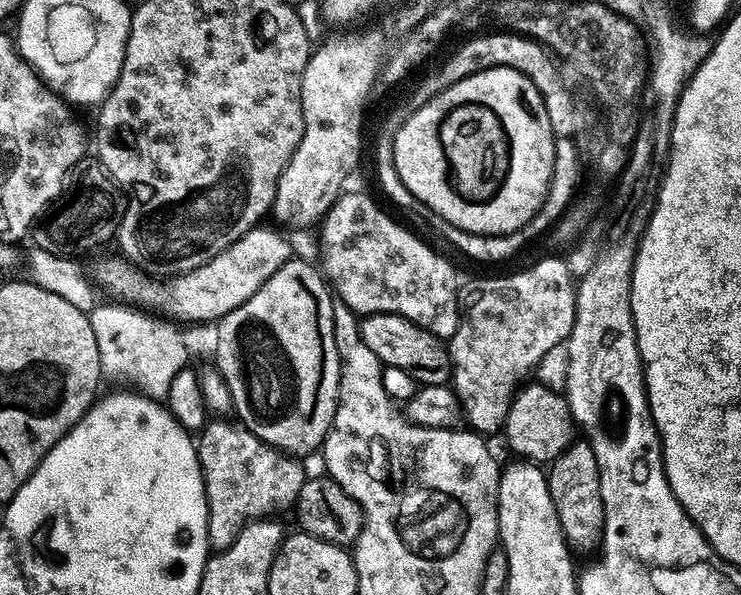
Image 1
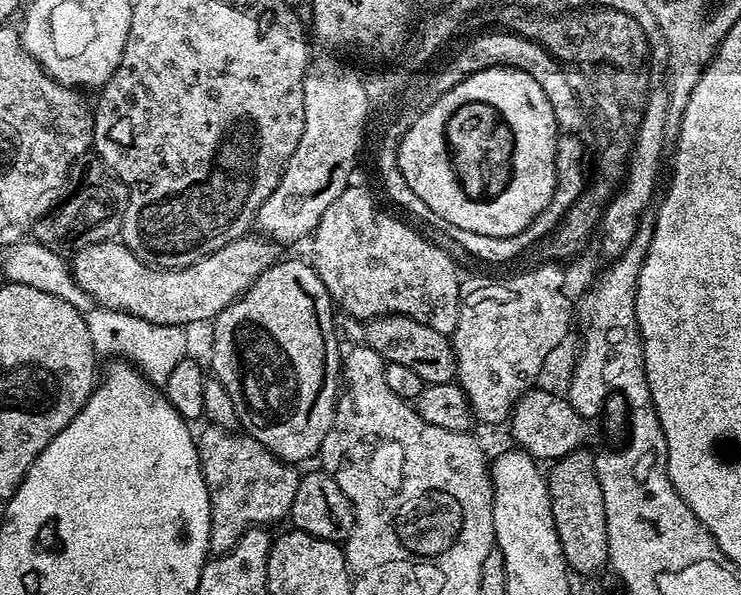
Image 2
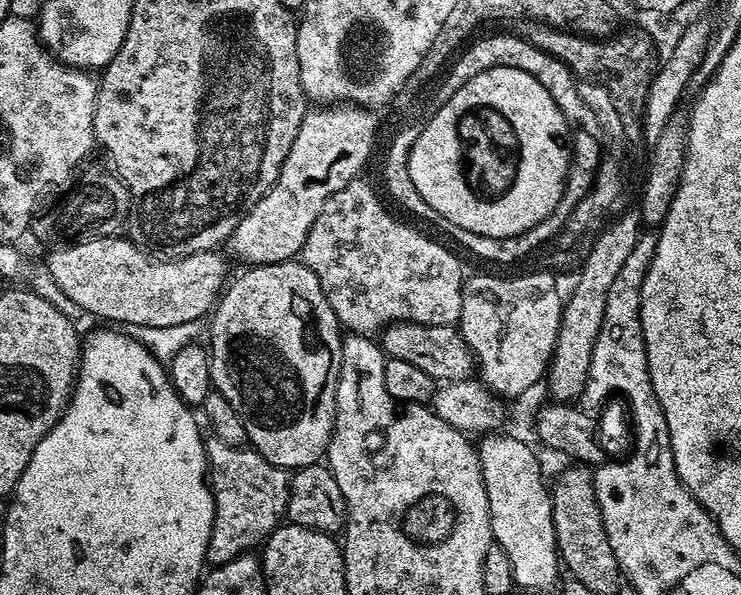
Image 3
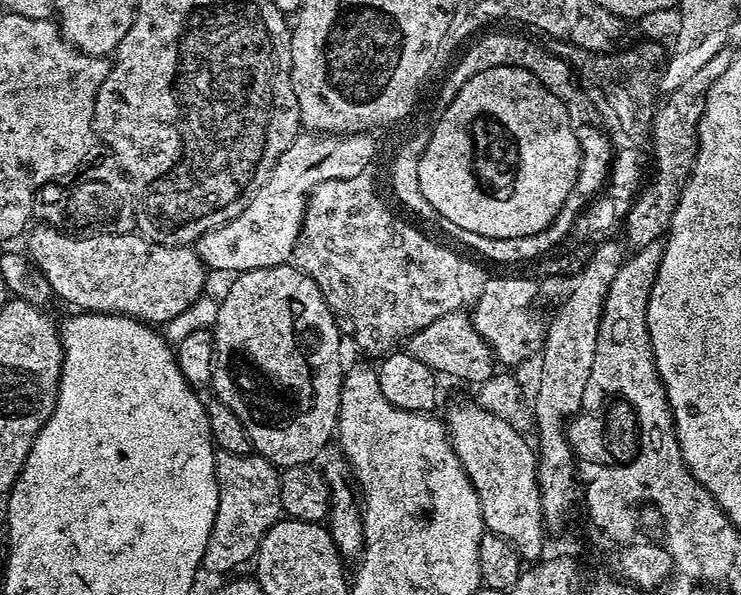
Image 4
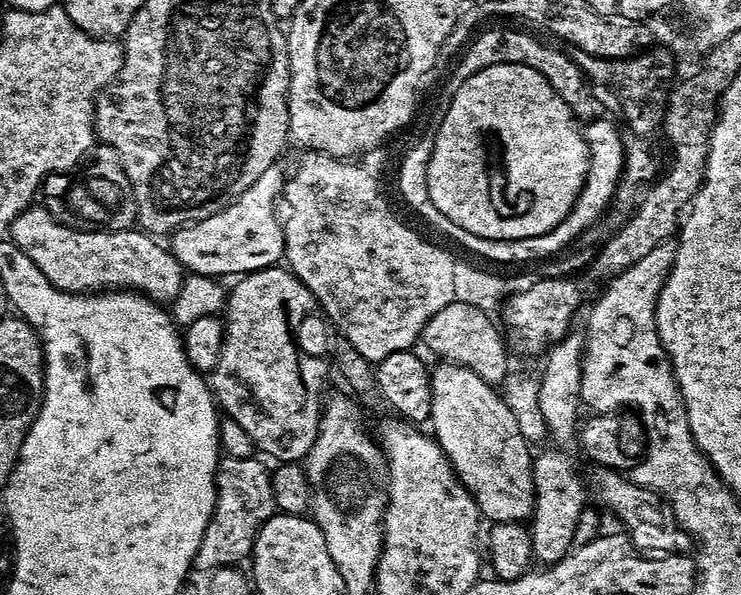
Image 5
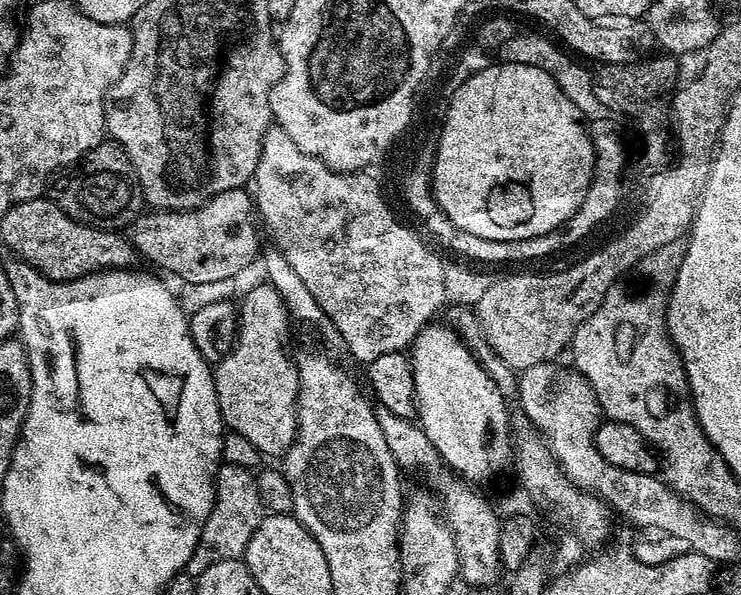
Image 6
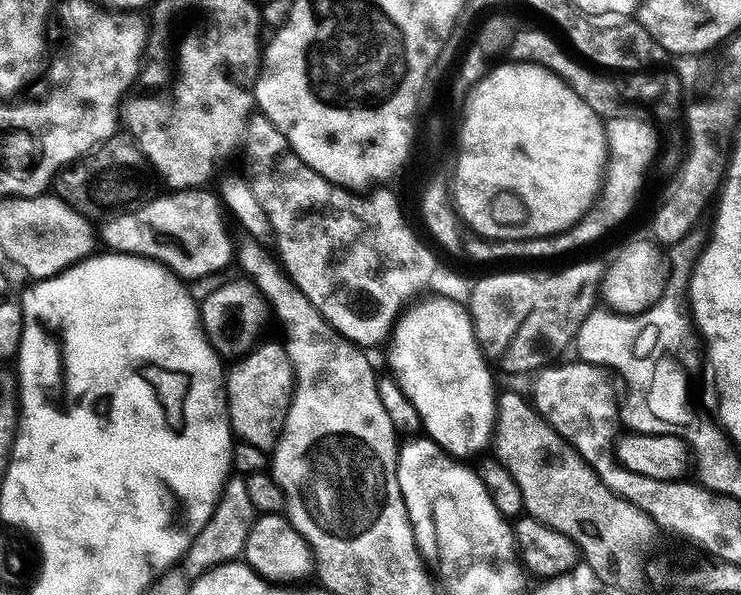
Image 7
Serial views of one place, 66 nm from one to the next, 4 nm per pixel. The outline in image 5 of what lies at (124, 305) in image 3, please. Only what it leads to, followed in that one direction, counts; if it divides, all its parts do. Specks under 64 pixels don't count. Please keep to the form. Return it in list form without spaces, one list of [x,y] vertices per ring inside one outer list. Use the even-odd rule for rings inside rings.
[[[29,206],[14,218],[10,239],[46,274],[53,286],[62,292],[86,292],[105,286],[131,286],[143,290],[157,302],[176,299],[184,284],[186,269],[167,247],[159,244],[155,235],[143,230],[101,232],[85,230],[55,220],[47,208]]]

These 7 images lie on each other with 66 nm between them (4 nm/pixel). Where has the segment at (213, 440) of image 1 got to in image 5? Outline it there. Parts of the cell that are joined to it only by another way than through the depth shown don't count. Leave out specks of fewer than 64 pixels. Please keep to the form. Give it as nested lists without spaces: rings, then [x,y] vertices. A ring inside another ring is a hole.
[[[224,456],[216,465],[216,505],[212,511],[210,522],[202,534],[202,542],[198,542],[194,561],[194,568],[197,573],[200,571],[208,574],[218,568],[235,565],[240,562],[236,560],[242,559],[243,556],[245,559],[251,553],[252,544],[256,541],[258,530],[277,511],[274,490],[272,489],[272,473],[269,465],[266,466],[263,462],[265,463],[260,458]]]

